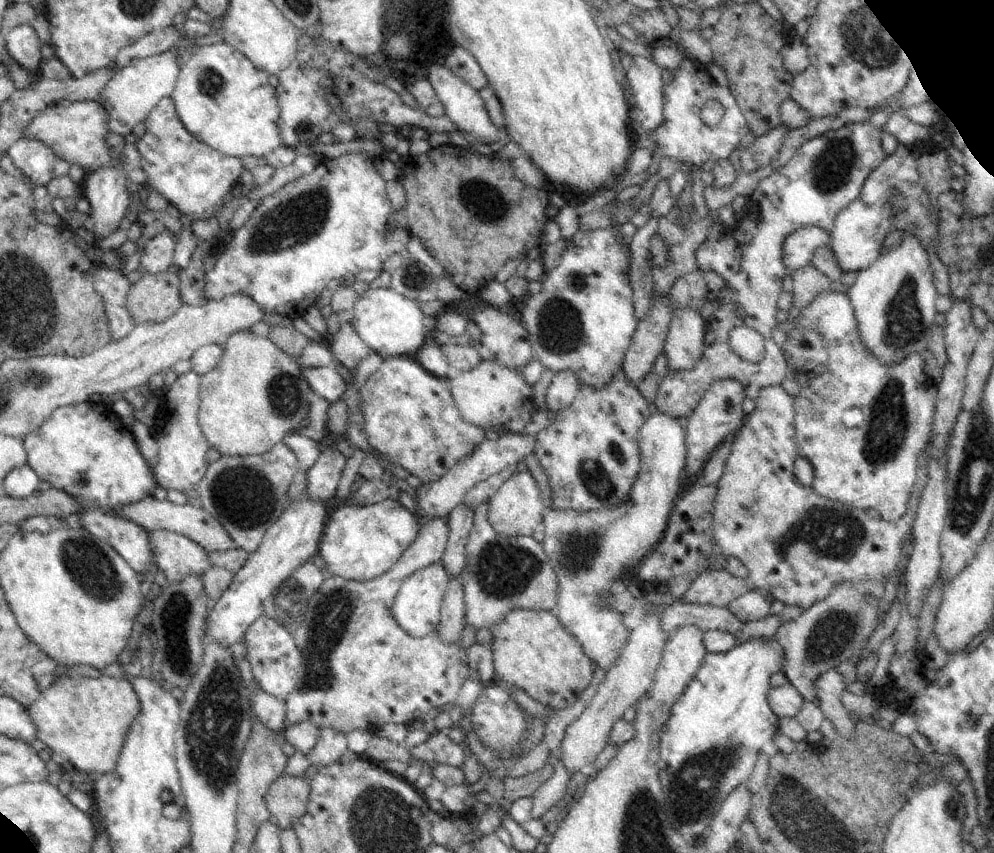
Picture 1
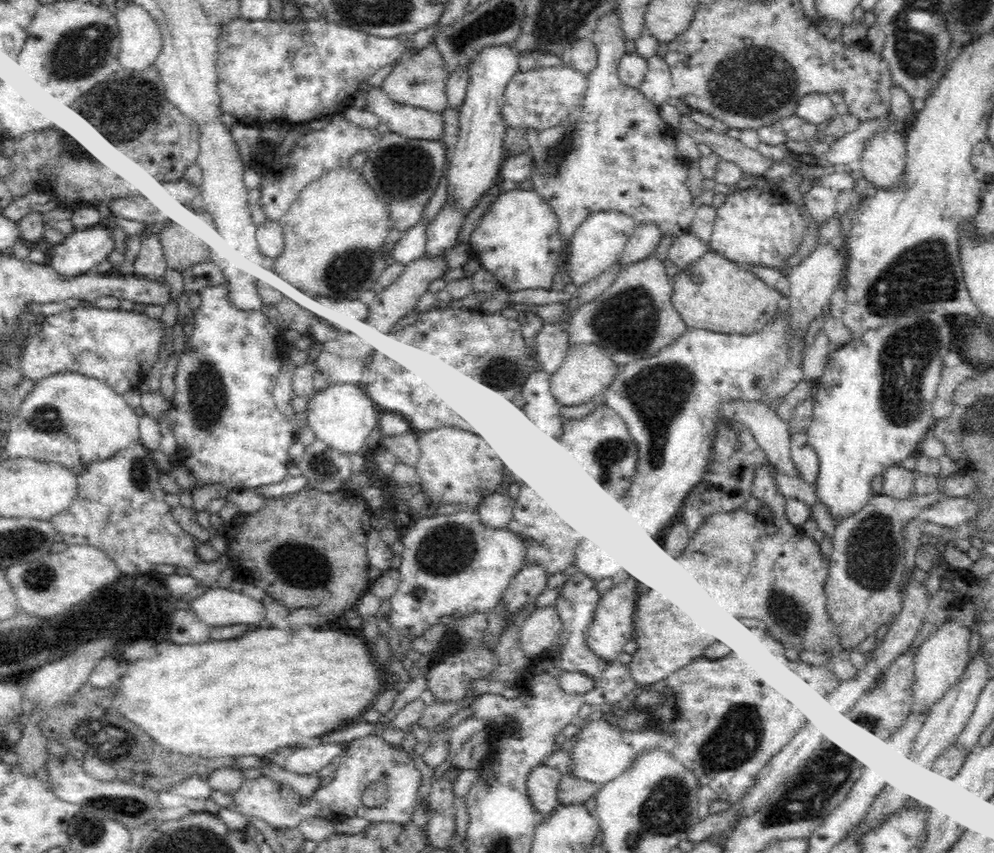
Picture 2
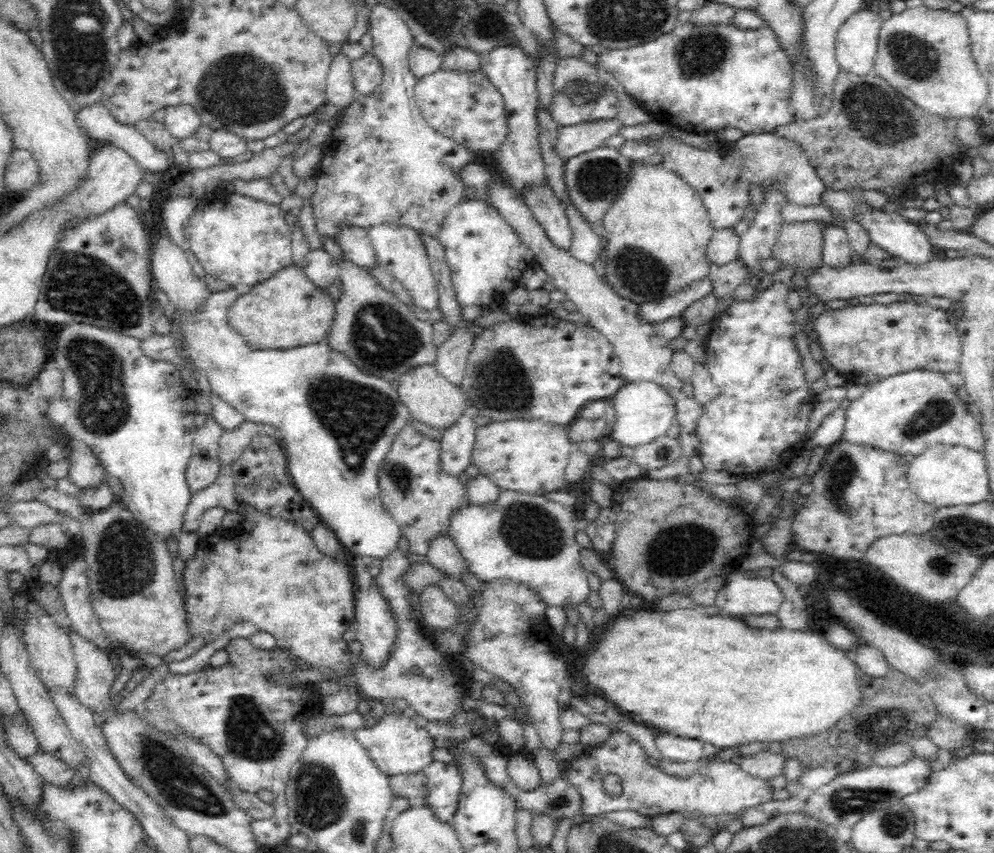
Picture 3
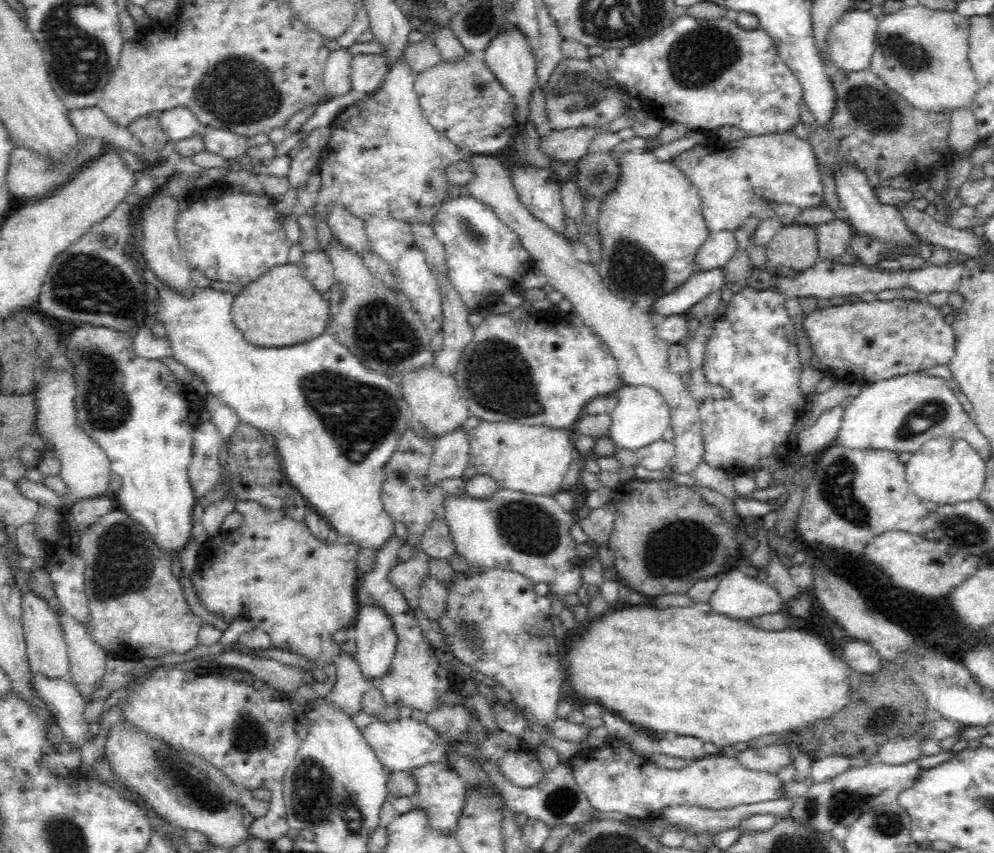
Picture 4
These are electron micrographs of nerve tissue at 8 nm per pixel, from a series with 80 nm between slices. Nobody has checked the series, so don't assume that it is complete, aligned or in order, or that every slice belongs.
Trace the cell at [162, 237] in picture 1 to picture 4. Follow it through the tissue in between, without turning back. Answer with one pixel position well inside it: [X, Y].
[833, 238]

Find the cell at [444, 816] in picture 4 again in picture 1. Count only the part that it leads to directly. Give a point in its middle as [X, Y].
[799, 245]

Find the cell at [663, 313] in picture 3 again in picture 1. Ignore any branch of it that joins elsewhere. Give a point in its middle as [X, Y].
[328, 383]

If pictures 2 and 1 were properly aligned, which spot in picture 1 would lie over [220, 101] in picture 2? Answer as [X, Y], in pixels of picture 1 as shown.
[74, 397]

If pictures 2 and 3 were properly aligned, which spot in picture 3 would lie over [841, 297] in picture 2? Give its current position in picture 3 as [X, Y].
[162, 310]

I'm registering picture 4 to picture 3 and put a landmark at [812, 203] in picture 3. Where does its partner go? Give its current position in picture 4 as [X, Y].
[812, 203]

